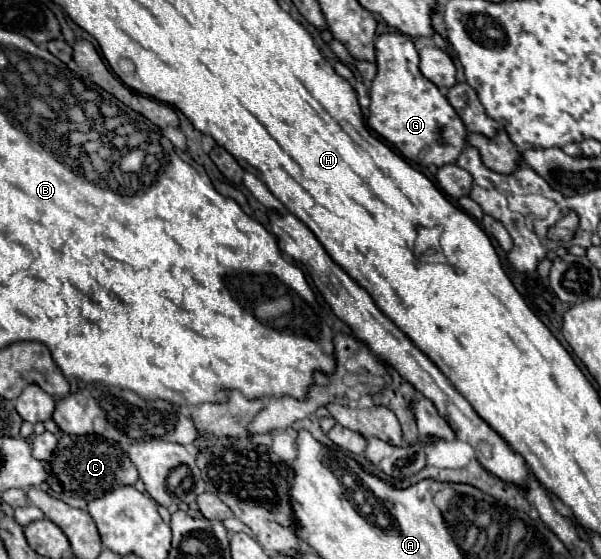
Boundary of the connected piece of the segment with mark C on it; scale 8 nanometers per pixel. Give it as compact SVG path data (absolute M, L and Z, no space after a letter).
M63 434L59 444L51 456L51 470L63 484L63 492L75 498L93 500L99 498L119 486L135 484L139 480L139 472L129 460L129 456L121 450L117 442L107 442L101 436L71 436Z

